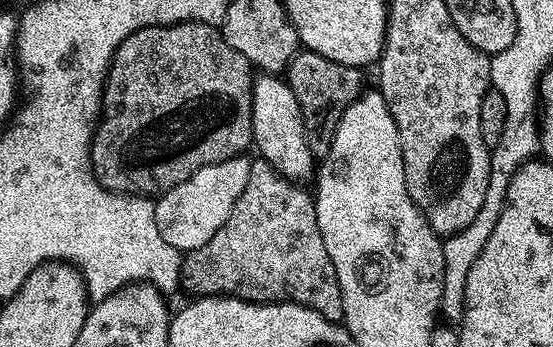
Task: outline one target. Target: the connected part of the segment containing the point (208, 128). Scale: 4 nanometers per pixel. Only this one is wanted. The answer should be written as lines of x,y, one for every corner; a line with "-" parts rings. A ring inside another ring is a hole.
167,24
151,28
142,28
126,39
114,52
114,59
110,61
110,70
106,73
106,86
103,89
102,111
96,125
96,133
91,149
91,159
94,169
107,188
119,194
137,194
147,198
157,197
169,188
175,188
184,178
192,178
196,170
204,166
219,164
225,160
232,160
243,155
251,147
254,139
254,82
256,76
252,65
240,50
232,50
228,42
222,37
221,31
213,24

